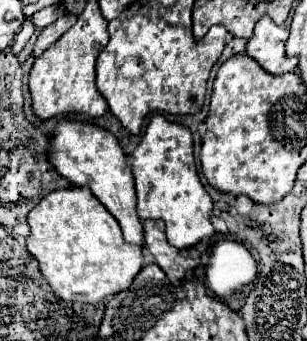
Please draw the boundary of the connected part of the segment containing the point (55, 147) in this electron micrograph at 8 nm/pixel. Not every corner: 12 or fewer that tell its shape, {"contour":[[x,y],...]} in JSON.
{"contour":[[62,120],[48,160],[142,246],[134,178],[110,130]]}

